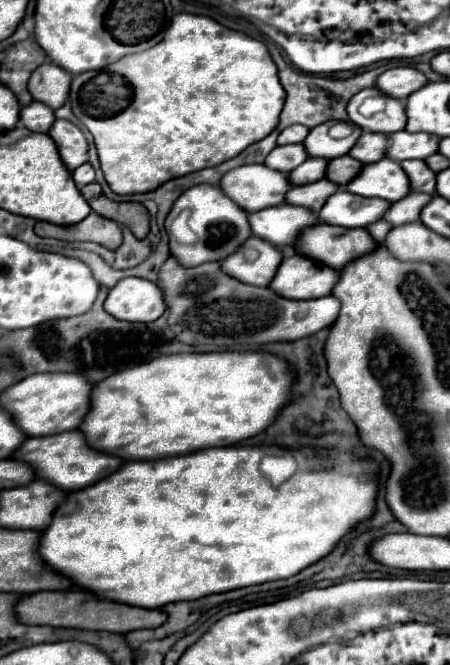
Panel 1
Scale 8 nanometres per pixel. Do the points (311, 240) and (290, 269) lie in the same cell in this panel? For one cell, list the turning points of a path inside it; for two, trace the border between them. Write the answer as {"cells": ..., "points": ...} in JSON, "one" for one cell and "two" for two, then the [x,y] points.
{"cells":"two","points":[[292,252],[309,257],[312,261],[317,261],[322,263],[322,265],[330,266],[338,272]]}

